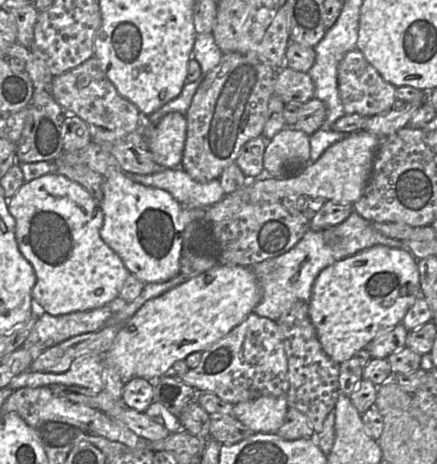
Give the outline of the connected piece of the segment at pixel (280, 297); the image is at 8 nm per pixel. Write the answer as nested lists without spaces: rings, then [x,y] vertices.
[[[353,209],[341,224],[317,232],[308,229],[302,239],[285,254],[267,259],[254,266],[244,266],[253,269],[262,290],[261,300],[253,309],[253,313],[276,322],[296,302],[309,302],[313,283],[318,274],[327,266],[374,245],[402,247],[401,240],[381,234],[374,229],[373,223],[361,217]]]

